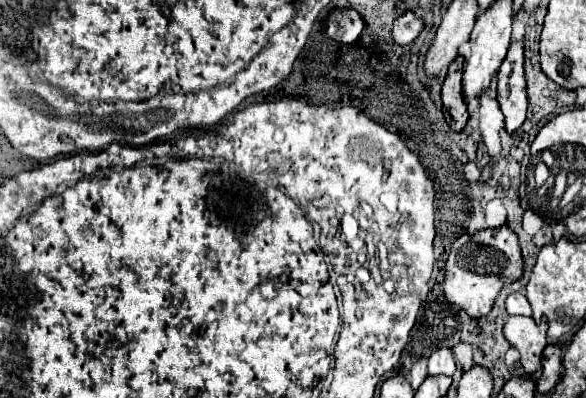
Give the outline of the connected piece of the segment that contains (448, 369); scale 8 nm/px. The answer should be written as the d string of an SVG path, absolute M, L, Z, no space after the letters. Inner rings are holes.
M441 347L437 349L431 357L429 357L429 373L431 375L449 375L453 377L455 373L455 361L453 361L453 353L449 347Z

